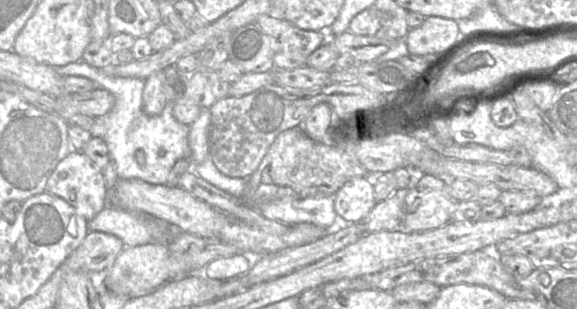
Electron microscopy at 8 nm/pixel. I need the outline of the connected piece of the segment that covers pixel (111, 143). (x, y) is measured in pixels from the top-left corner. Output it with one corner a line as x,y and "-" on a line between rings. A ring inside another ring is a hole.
83,60
53,68
62,77
88,78
115,97
115,104
107,113
107,131
103,137
109,150
109,163
102,170
107,189
112,187
117,179
130,178
137,178
150,184
165,185
168,183
170,171
177,160
190,156
189,126
176,121
173,116
174,104
167,102
159,115
148,116
143,112
142,93
145,80
110,76
106,74
106,68
92,67
-
161,149
165,151
163,156
159,154
-
138,150
143,150
145,153
145,165
140,165
135,158

